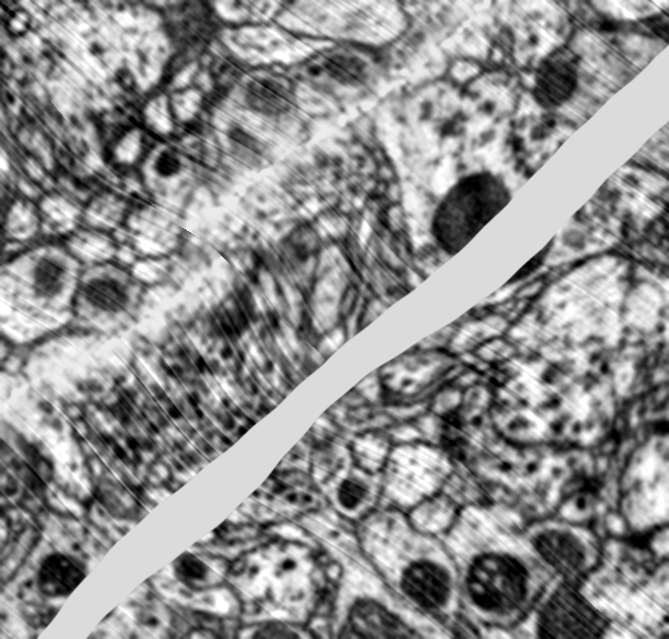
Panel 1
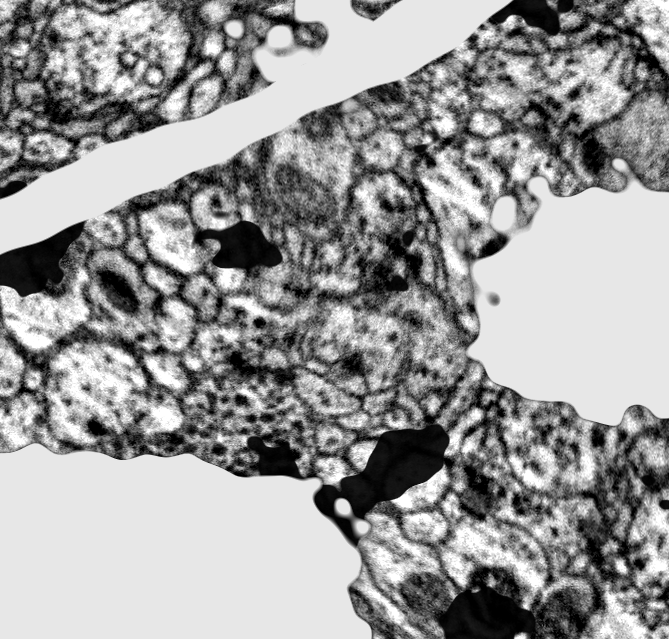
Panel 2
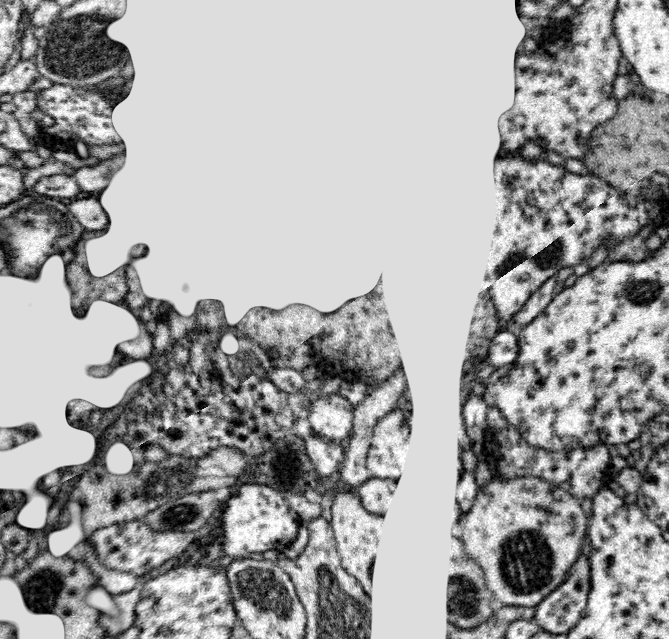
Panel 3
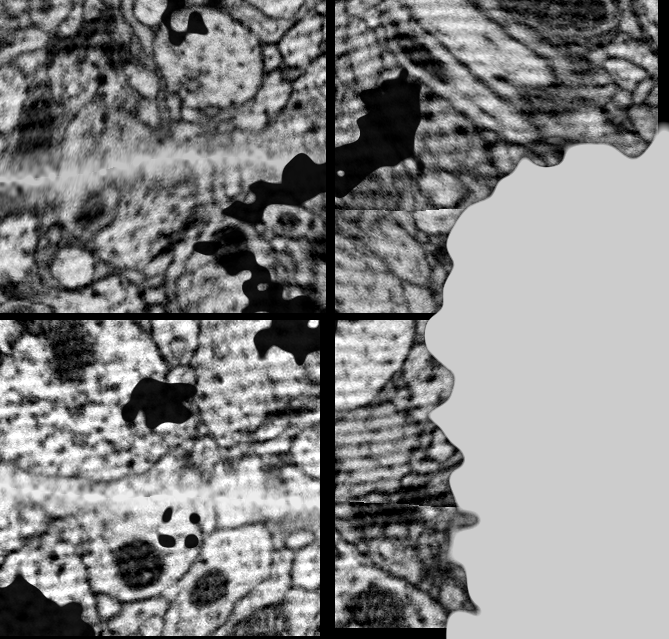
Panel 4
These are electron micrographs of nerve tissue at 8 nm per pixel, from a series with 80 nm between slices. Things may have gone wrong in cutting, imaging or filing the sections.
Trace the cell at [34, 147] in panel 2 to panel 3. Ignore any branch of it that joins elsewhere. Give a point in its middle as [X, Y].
[64, 187]

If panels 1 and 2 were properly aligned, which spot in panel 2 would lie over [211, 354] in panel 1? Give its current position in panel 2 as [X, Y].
[229, 393]

